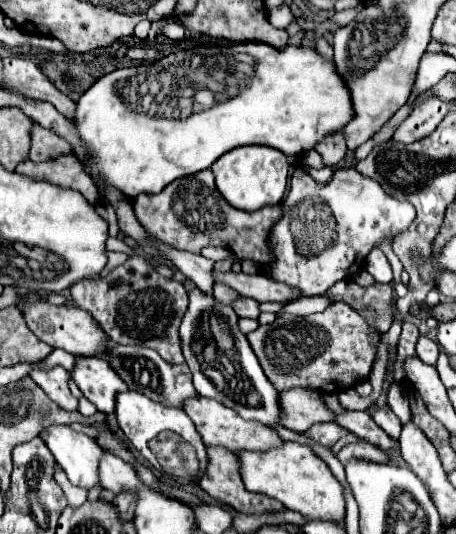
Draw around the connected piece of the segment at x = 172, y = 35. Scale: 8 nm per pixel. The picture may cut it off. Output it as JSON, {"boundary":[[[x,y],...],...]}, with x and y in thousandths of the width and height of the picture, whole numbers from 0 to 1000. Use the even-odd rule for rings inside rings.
{"boundary":[[[371,39],[355,56],[355,64],[375,75],[399,75],[404,71],[406,54],[399,45],[388,39]]]}

